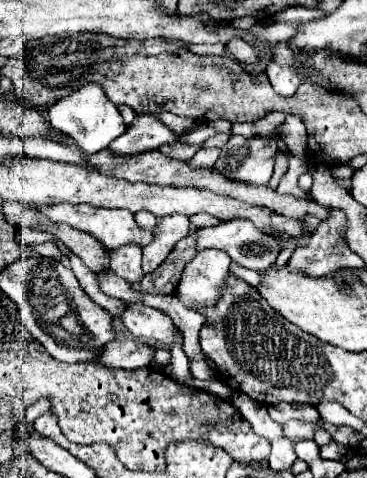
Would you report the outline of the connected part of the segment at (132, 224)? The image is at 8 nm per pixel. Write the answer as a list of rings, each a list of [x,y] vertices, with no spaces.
[[[60,203],[60,205],[42,205],[38,207],[48,219],[52,219],[54,223],[66,223],[74,229],[80,229],[88,235],[92,235],[94,239],[98,239],[108,251],[114,251],[122,245],[128,243],[136,243],[140,247],[152,243],[154,233],[146,231],[142,227],[138,227],[134,213],[130,213],[128,209],[104,209],[104,207],[94,207],[94,205],[70,205],[70,203]]]

